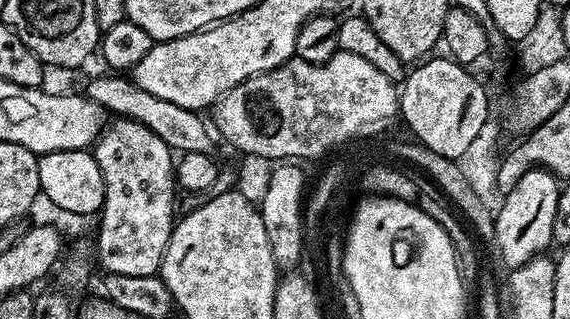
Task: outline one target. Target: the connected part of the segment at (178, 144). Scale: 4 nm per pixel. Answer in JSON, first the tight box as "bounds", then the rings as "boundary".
{"bounds":[84,75,215,154],"boundary":[[[106,75],[110,76],[96,77],[87,88],[84,88],[84,95],[92,102],[99,104],[101,108],[105,108],[107,113],[127,120],[139,120],[141,124],[148,126],[148,130],[152,130],[156,134],[156,138],[161,138],[175,153],[199,152],[200,154],[211,154],[215,151],[215,133],[209,123],[206,125],[198,117],[201,115],[195,109],[176,106],[176,102],[164,102],[164,98],[156,98],[152,94],[148,94],[148,90],[137,88],[127,77],[125,80],[122,77],[125,75]]]}

